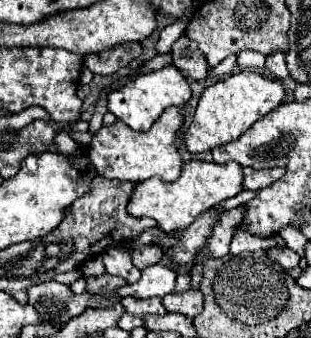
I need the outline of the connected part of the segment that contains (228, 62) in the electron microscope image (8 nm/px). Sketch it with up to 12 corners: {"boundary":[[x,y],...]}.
{"boundary":[[234,55],[227,57],[208,74],[228,76],[236,66]]}

